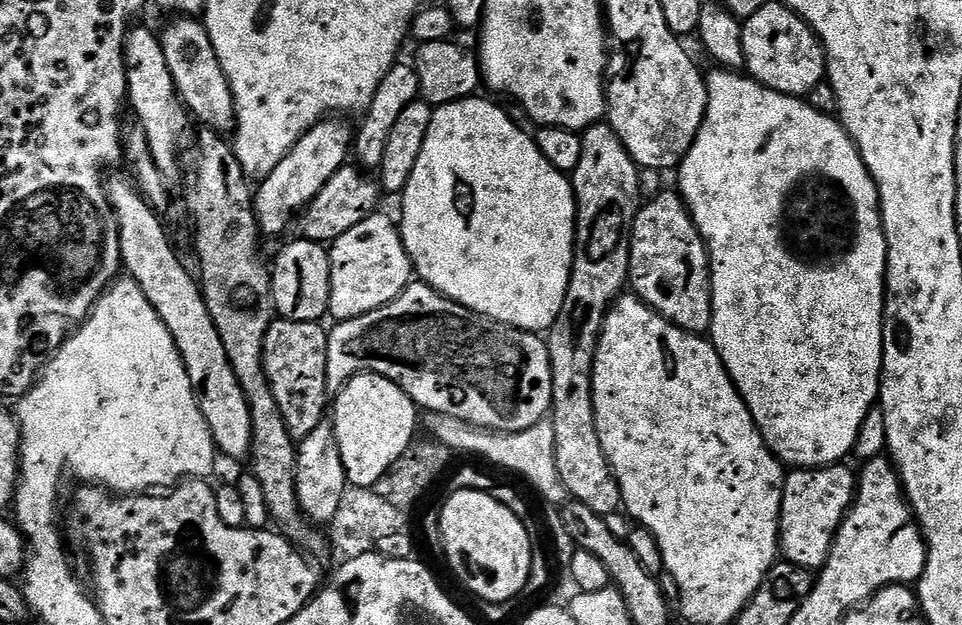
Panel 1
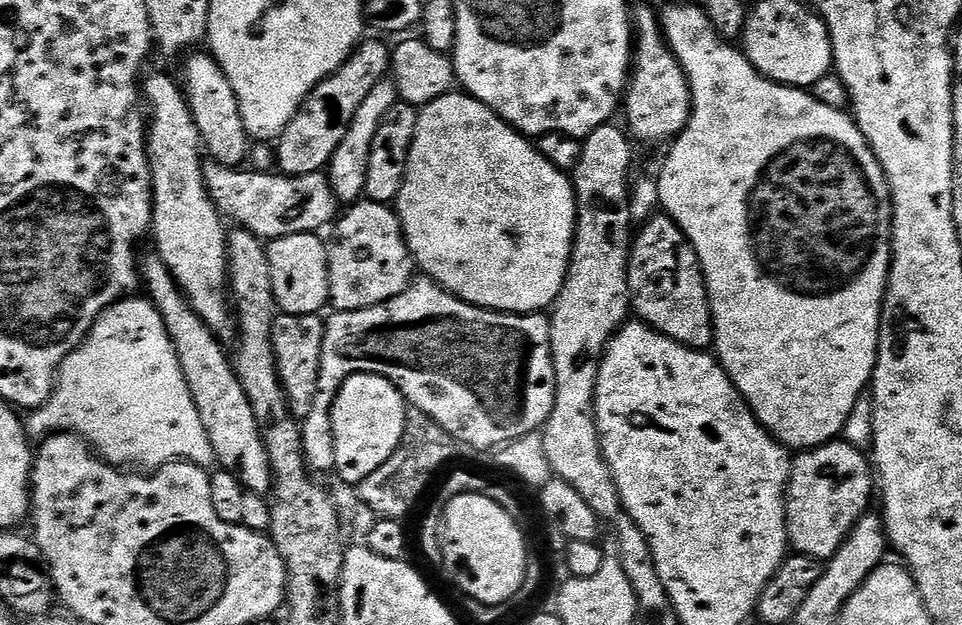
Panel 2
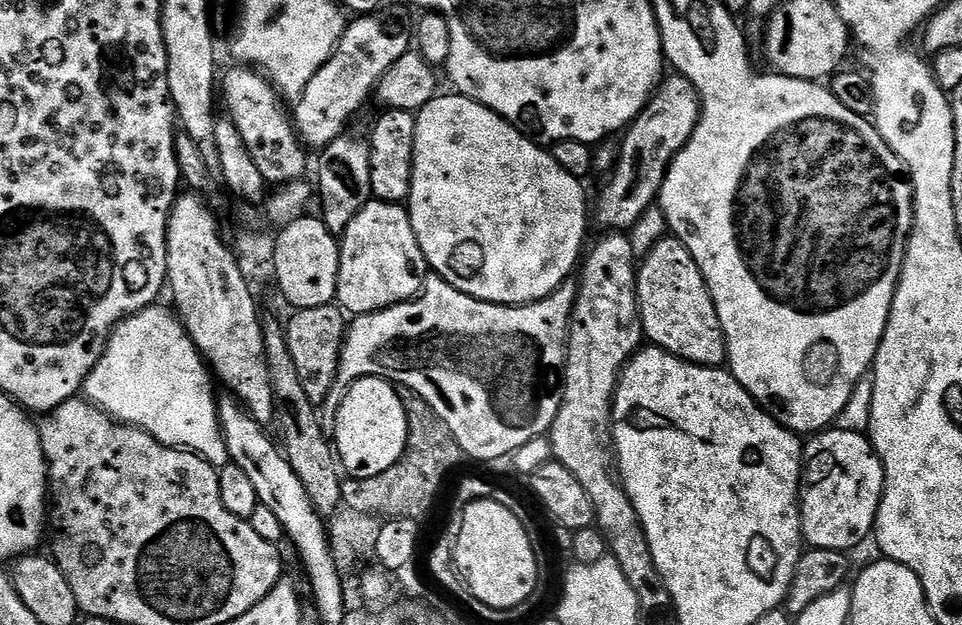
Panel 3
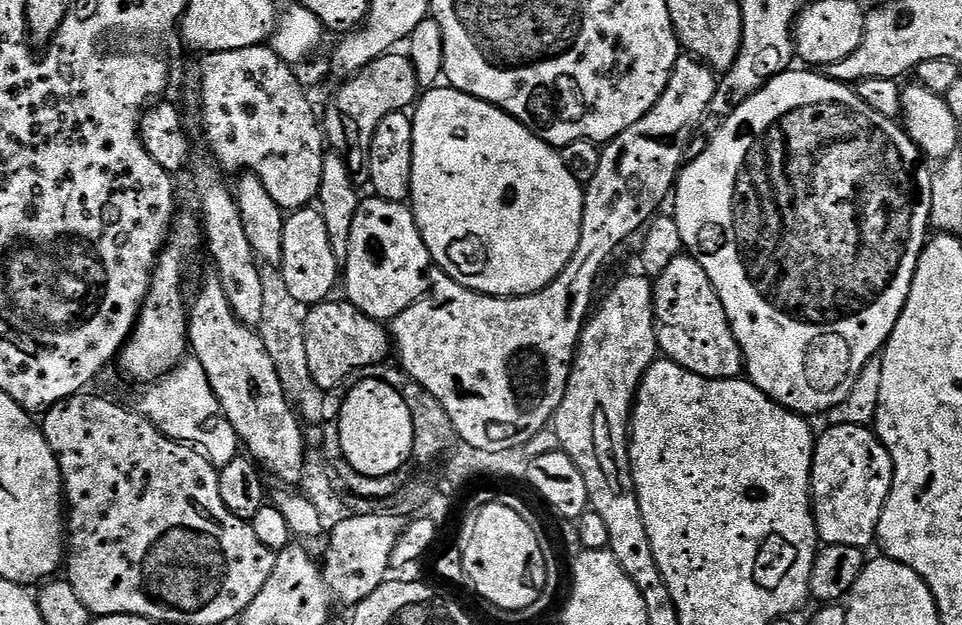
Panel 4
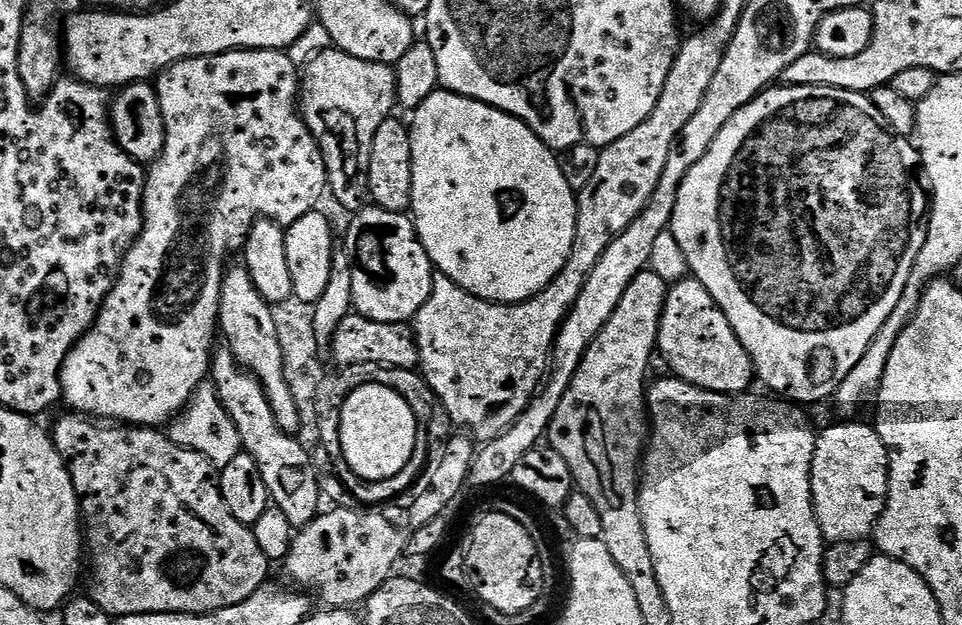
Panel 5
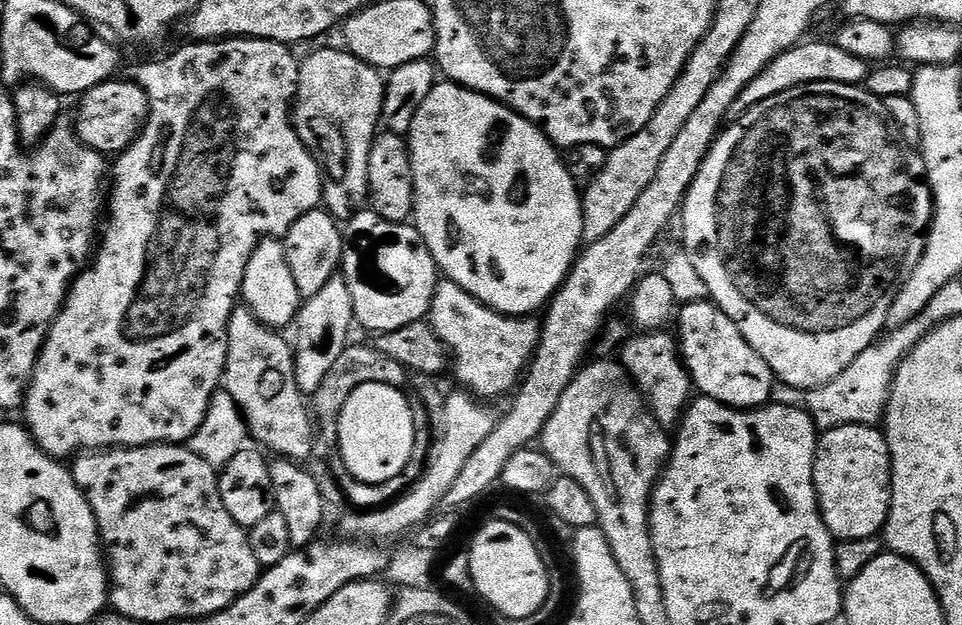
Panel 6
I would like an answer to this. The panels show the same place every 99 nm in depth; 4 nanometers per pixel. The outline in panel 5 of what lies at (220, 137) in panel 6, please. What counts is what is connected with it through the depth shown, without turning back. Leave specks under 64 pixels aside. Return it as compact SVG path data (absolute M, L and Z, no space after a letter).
M262 48L259 50L237 50L223 52L213 56L186 58L177 64L171 64L155 77L156 97L162 106L162 118L166 126L166 142L162 154L147 169L144 181L144 225L140 236L132 249L124 255L124 264L120 267L120 275L116 277L116 285L104 299L100 313L89 328L86 335L68 352L64 365L60 368L60 395L63 403L68 403L73 413L95 418L100 422L115 422L120 426L137 428L163 429L188 407L192 396L200 385L209 379L214 347L212 339L218 336L218 306L220 291L226 265L229 263L228 252L239 253L244 247L244 240L256 220L272 220L275 224L287 226L298 222L302 214L310 214L321 207L320 199L326 196L328 175L326 162L314 142L308 127L298 111L298 68L284 50Z

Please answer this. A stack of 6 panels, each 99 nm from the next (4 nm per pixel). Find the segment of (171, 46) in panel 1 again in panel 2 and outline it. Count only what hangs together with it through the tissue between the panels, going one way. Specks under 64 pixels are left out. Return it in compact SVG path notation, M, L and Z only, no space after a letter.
M204 50L193 51L183 61L184 80L182 79L192 117L200 131L200 143L211 159L225 164L227 168L239 169L243 165L240 163L249 159L250 137L242 118L238 94L234 94L234 86L230 86L230 78L226 78L216 57L207 51L200 51Z

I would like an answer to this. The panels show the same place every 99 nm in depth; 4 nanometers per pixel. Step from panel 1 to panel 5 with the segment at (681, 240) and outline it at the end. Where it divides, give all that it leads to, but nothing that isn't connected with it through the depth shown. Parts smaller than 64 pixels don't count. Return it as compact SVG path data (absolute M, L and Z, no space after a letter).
M695 278L679 280L677 284L668 289L668 297L662 310L660 329L656 346L659 355L664 355L664 360L669 364L676 379L685 380L688 384L698 386L702 390L710 390L727 396L738 396L749 391L754 384L754 369L750 354L742 346L738 334L730 326L726 314L714 302L714 298L702 286L702 282Z

